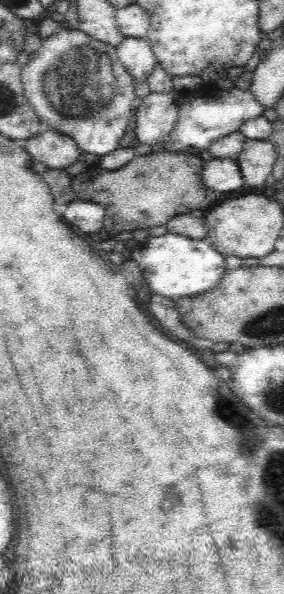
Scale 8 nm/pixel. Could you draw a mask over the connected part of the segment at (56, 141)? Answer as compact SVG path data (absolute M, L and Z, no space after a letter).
M54 130L44 131L28 138L24 143L28 154L33 160L42 162L50 169L72 169L72 165L79 165L81 150L68 135Z

